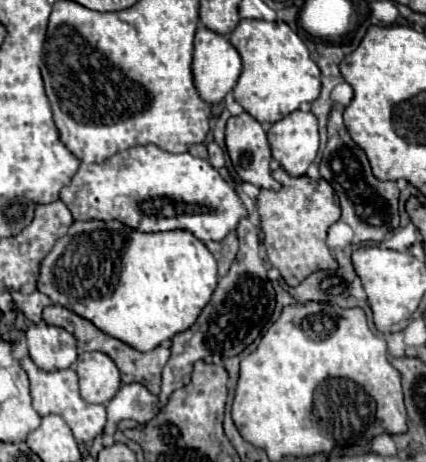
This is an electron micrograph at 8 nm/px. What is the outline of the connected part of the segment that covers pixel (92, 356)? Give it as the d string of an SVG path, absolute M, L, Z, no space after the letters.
M80 353L76 373L80 377L80 395L88 403L106 405L122 387L120 371L106 353Z

